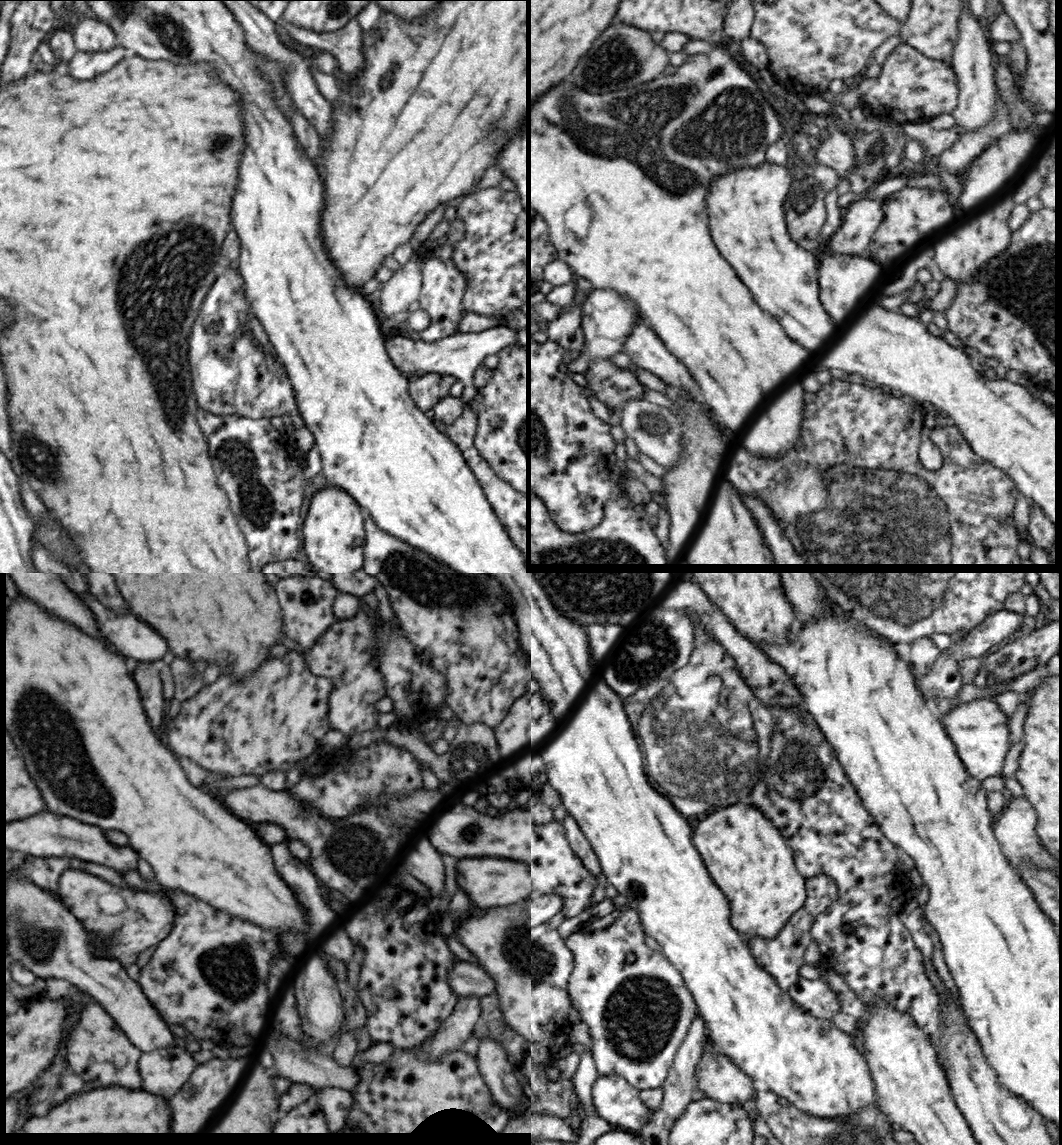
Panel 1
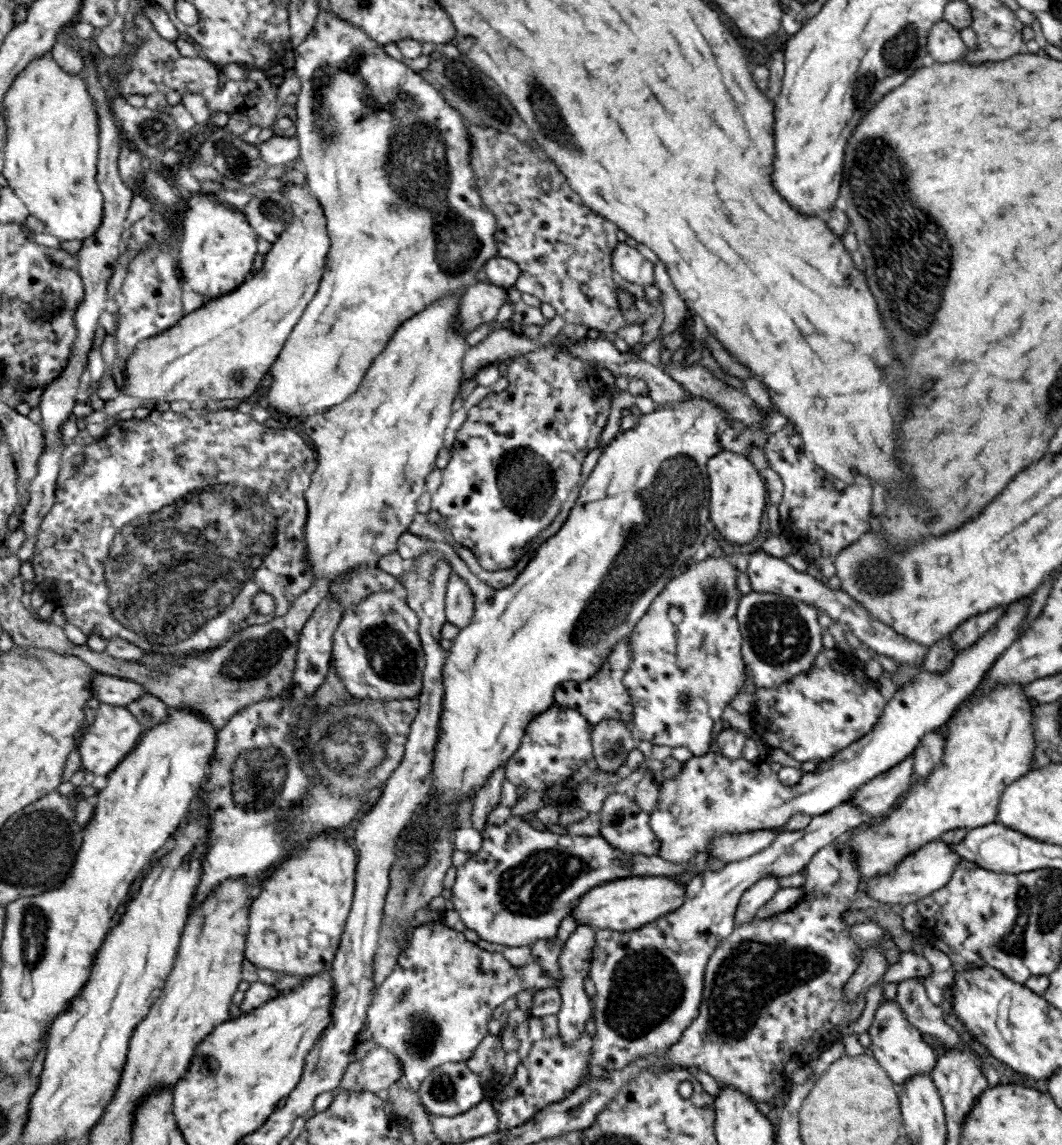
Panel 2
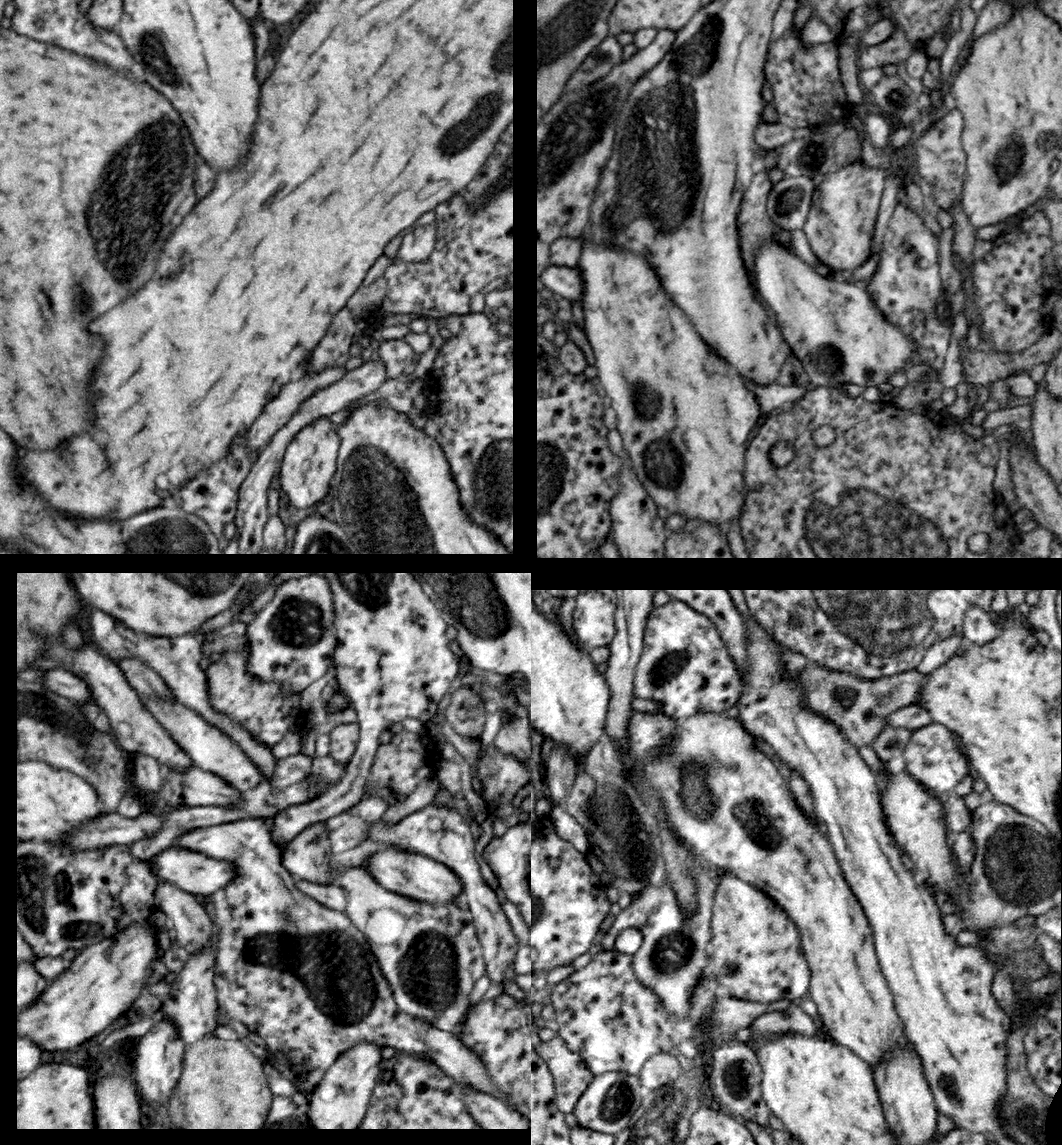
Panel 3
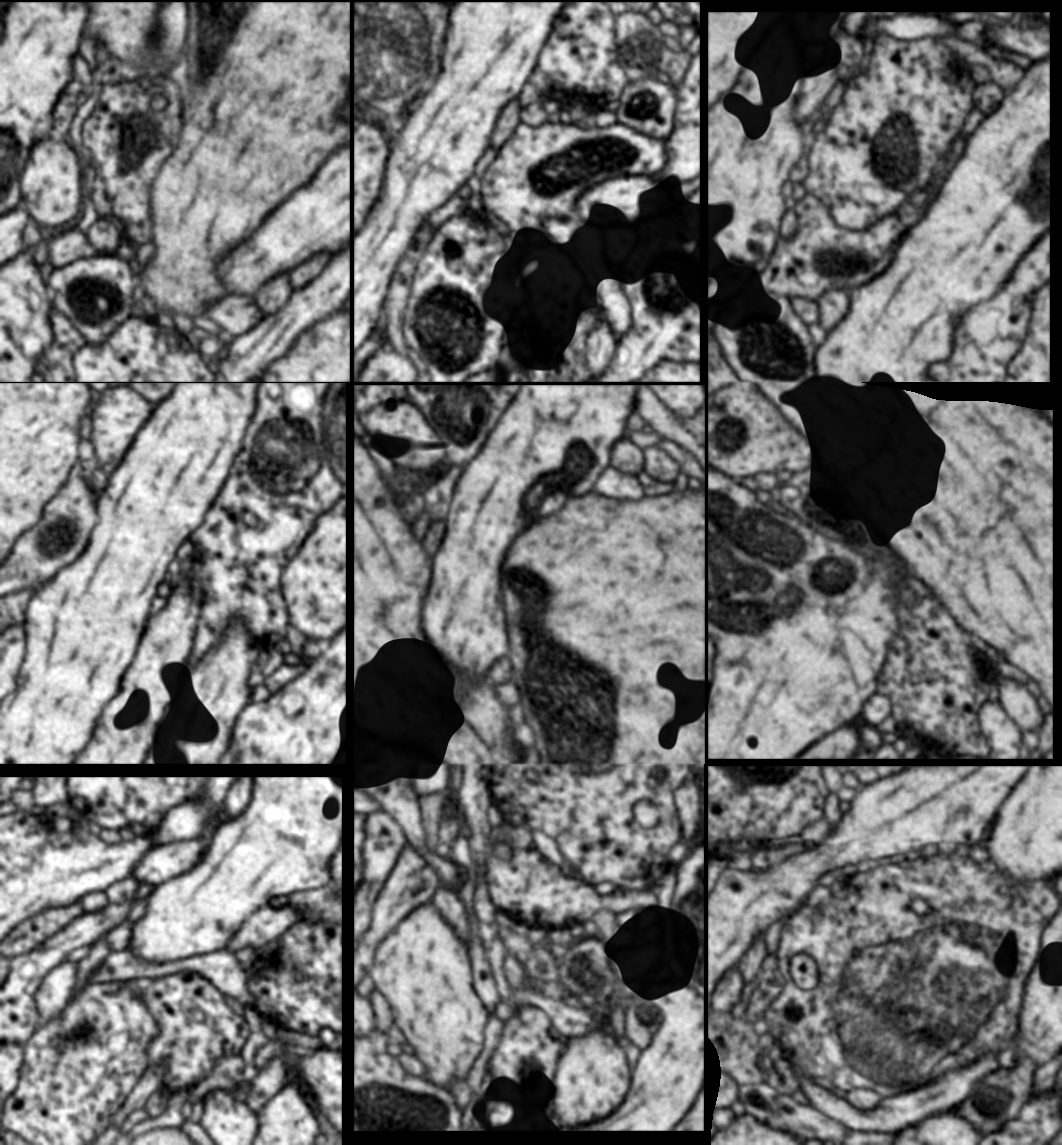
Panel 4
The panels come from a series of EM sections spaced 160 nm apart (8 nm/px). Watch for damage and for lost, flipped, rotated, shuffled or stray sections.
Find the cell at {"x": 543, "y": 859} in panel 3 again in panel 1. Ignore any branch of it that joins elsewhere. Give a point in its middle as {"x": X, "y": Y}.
{"x": 542, "y": 856}

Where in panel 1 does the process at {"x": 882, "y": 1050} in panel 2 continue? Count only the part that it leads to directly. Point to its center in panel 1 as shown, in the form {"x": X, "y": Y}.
{"x": 163, "y": 1072}

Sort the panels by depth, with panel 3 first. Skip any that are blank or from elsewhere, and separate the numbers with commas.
3, 2, 4, 1

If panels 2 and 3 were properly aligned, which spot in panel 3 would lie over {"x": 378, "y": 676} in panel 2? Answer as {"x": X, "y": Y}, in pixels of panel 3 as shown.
{"x": 682, "y": 693}

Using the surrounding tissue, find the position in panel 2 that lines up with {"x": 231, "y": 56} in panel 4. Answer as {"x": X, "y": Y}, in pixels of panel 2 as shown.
{"x": 914, "y": 387}

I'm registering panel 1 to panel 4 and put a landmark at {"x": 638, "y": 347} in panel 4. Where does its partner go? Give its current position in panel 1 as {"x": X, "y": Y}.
{"x": 451, "y": 1033}

